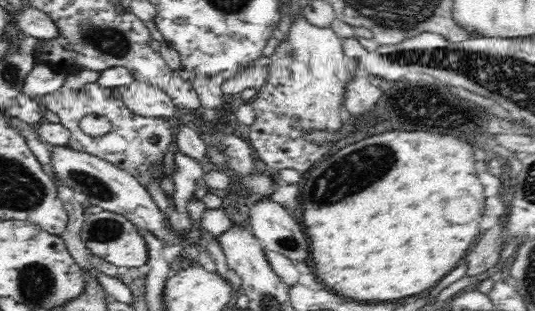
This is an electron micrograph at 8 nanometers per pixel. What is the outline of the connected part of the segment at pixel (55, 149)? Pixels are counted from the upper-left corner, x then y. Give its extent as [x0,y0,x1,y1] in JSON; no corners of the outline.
[50,145,206,266]

